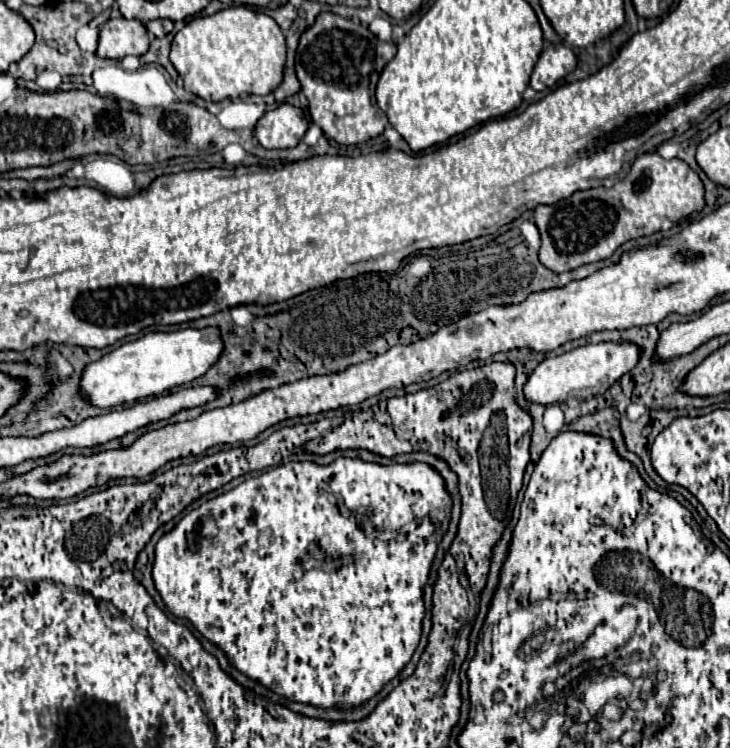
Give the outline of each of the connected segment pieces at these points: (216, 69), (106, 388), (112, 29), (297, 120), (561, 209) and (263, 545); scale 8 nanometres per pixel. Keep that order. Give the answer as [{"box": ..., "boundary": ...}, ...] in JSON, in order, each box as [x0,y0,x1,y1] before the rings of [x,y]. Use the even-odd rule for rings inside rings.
[{"box":[170,6,286,102],"boundary":[[[232,6],[212,16],[192,18],[172,42],[170,62],[178,70],[184,90],[204,100],[220,102],[240,94],[270,94],[284,74],[286,42],[280,26],[266,14],[246,6]]]},{"box":[80,328,222,408],"boundary":[[[186,328],[176,332],[150,332],[138,340],[104,354],[100,360],[84,366],[80,376],[80,394],[98,408],[140,402],[148,396],[160,396],[174,386],[182,386],[206,374],[222,352],[218,328]]]},{"box":[96,20,148,60],"boundary":[[[108,20],[100,30],[96,54],[100,58],[122,60],[128,54],[142,56],[148,50],[148,30],[140,20]]]},{"box":[256,104,308,148],"boundary":[[[280,104],[256,124],[256,138],[264,148],[294,148],[306,134],[308,120],[302,108]]]},{"box":[536,152,704,274],"boundary":[[[656,152],[638,156],[622,182],[612,188],[588,188],[550,206],[536,206],[536,226],[542,236],[540,262],[562,274],[588,262],[610,258],[612,252],[634,238],[670,230],[682,218],[694,218],[704,208],[704,186],[698,174],[680,158],[666,160]]]},{"box":[152,458,452,710],"boundary":[[[338,458],[328,466],[320,466],[314,462],[286,462],[256,478],[244,480],[236,488],[188,512],[170,532],[166,532],[158,540],[156,550],[154,550],[152,580],[166,608],[174,616],[190,620],[192,626],[212,644],[216,644],[226,654],[228,662],[236,670],[246,674],[248,678],[260,682],[262,686],[270,688],[272,692],[292,702],[302,702],[302,704],[310,704],[316,708],[352,710],[368,702],[376,694],[380,694],[384,686],[400,674],[400,670],[410,662],[412,654],[416,652],[420,634],[422,634],[422,620],[426,614],[424,586],[428,582],[430,566],[436,558],[438,544],[444,532],[448,530],[450,518],[452,518],[452,500],[446,490],[446,482],[430,464],[412,462],[412,464],[382,466],[376,462],[364,462],[360,458]],[[362,508],[372,510],[372,532],[370,534],[366,534],[360,528]],[[212,524],[216,524],[216,534],[212,534],[210,530]],[[314,546],[320,548],[322,558],[312,556],[310,550]]]}]

